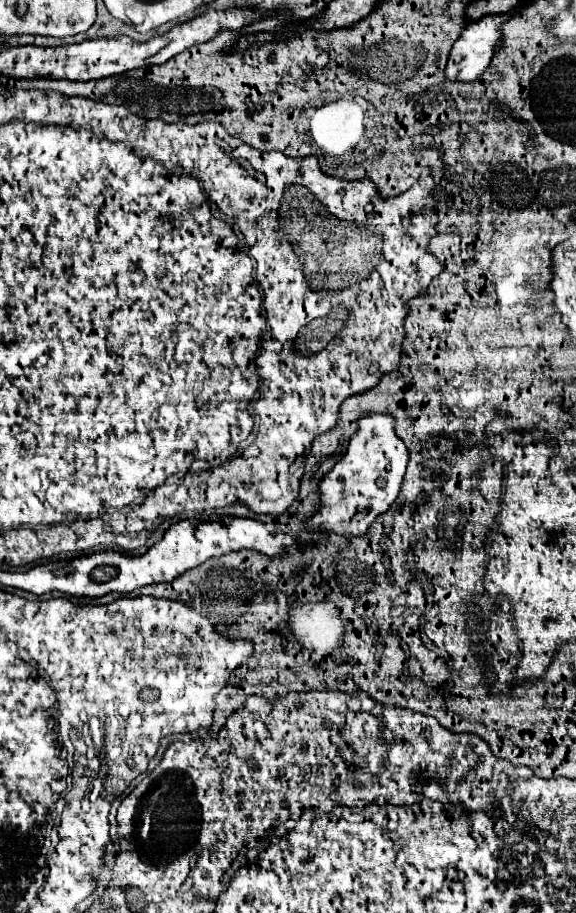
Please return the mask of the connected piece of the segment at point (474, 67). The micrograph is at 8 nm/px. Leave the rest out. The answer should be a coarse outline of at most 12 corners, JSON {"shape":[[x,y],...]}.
{"shape":[[506,15],[466,25],[450,51],[446,79],[478,79],[500,45]]}

